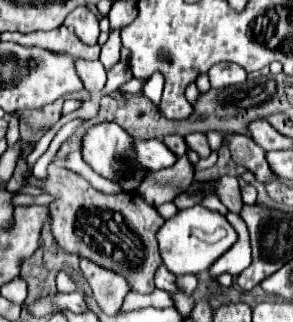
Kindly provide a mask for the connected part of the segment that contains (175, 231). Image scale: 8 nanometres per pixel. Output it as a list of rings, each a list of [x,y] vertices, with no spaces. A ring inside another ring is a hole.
[[[197,206],[197,208],[189,208],[189,210],[179,210],[177,216],[169,218],[163,228],[157,232],[157,240],[159,240],[159,248],[161,248],[161,258],[163,258],[163,264],[175,274],[175,276],[183,276],[183,274],[199,274],[203,270],[207,270],[219,256],[223,256],[235,242],[237,242],[237,232],[233,230],[233,226],[223,220],[219,224],[219,228],[225,230],[225,236],[217,242],[205,242],[201,240],[195,230],[199,230],[199,222],[205,218],[205,212],[209,212],[207,208],[203,206]],[[193,212],[201,212],[197,218],[193,216]]]

